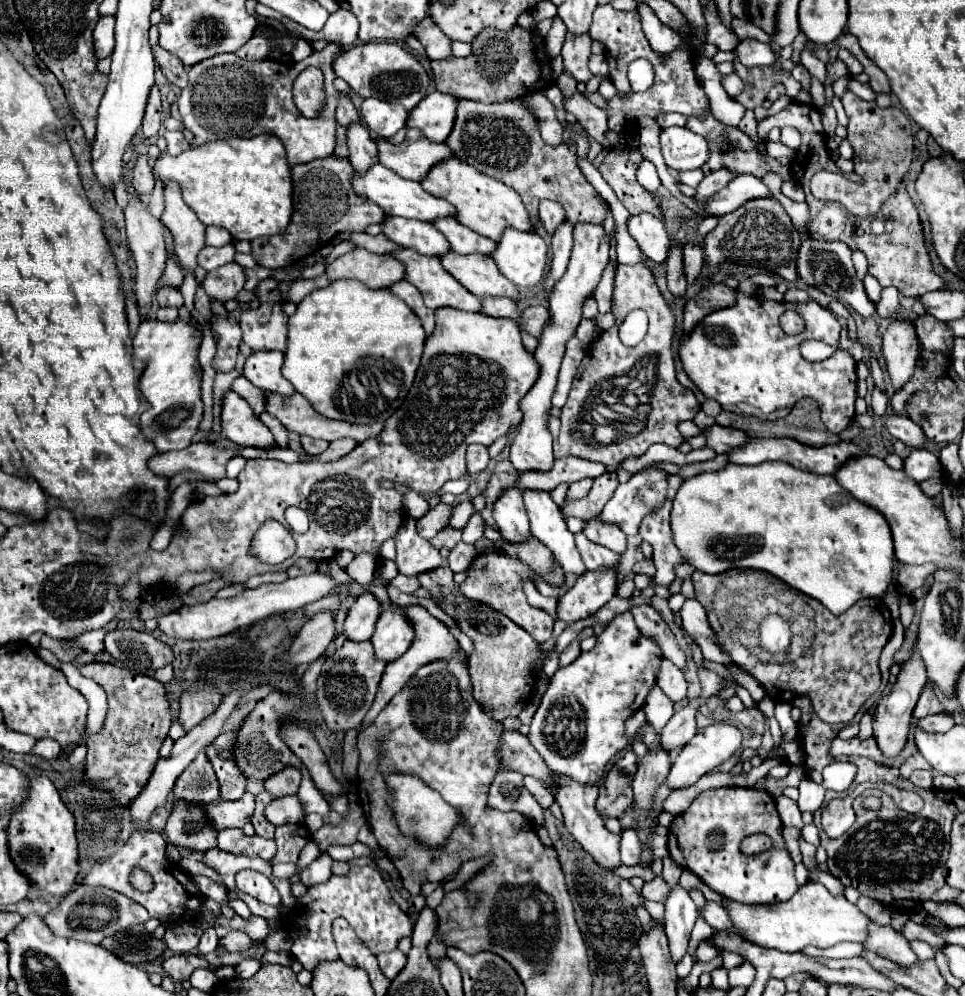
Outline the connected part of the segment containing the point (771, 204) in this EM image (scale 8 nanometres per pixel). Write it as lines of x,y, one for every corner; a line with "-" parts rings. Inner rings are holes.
754,198
742,204
738,210
722,216
720,224
706,236
704,252
710,264
718,262
738,262
748,266
758,266
770,274
782,276
786,282
798,278
796,258
802,244
802,234
792,226
790,216
776,198
-
778,222
784,228
778,228

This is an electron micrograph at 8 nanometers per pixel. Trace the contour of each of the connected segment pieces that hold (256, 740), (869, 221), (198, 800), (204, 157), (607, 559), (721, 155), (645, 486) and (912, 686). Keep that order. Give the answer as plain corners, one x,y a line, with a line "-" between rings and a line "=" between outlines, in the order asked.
270,692
264,700
258,700
254,710
244,718
242,728
238,730
234,740
234,762
246,778
266,780
276,772
284,770
286,766
294,766
298,770
302,768
302,762
294,756
294,752
290,752
290,748
286,748
286,744
278,736
280,716
292,714
298,708
300,708
300,700
296,696
288,696
284,692
=
904,182
898,184
896,192
886,200
886,204
882,204
878,216
870,216
870,218
852,218
852,224
846,222
844,232
828,232
826,236
822,236
822,232
826,232
826,228
818,226
808,230
810,236
814,240
842,240
844,244
850,246
850,250
860,250
864,252
866,260
868,260
868,274
874,276
880,286
888,288
894,286
898,288
898,292
902,292
904,296
910,298
920,298
926,292
934,292
934,290
944,290
946,284
944,280
932,270
932,260
928,254
928,246
924,240
924,232
920,226
920,216
918,210
914,206
914,200
908,196
=
206,754
196,756
190,766
182,772
182,776
178,776
172,788
172,796
174,800
184,800
202,808
220,800
218,778
210,760
206,760
=
260,134
250,140
230,138
204,144
202,148
190,148
180,156
164,154
158,160
150,162
152,170
158,174
158,180
176,180
182,188
186,204
194,208
196,216
206,226
222,226
236,240
256,240
262,236
282,234
292,220
292,172
286,160
284,144
278,136
=
582,532
576,534
576,546
588,570
598,570
598,568
618,570
620,556
614,552
608,552
608,548
598,548
598,544
590,544
590,540
586,540
=
710,112
706,114
706,120
688,118
686,128
700,134
708,142
710,158
702,168
704,174
724,166
738,174
750,174
750,156
760,156
756,144
740,128
730,128
716,122
=
648,468
632,476
630,482
620,484
614,496
606,502
600,520
616,524
626,536
638,532
638,524
648,512
654,512
666,498
666,476
662,470
=
914,642
910,658
906,662
902,662
902,666
900,666
900,674
892,686
892,692
882,696
876,704
876,710
874,710
874,722
872,722
874,724
874,738
886,756
898,756
900,750
904,748
906,738
908,738
908,730
912,724
912,710
914,710
924,686
926,686
926,670
924,670
924,662
918,654
918,646

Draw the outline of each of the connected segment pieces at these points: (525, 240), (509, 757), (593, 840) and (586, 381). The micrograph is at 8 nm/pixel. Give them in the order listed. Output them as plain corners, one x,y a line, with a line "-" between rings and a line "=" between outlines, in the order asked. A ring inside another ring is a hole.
508,228
492,258
510,282
520,288
530,288
546,276
548,246
538,234
=
504,732
500,756
502,764
510,764
510,768
514,768
516,772
554,784
556,774
546,766
546,762
540,758
540,754
534,750
534,746
528,742
526,736
518,732
=
558,774
558,784
552,788
556,788
556,802
562,808
564,824
566,824
568,832
594,858
594,862
600,868
604,868
606,872
612,872
622,864
620,862
620,834
608,832
604,826
604,818
596,810
596,796
598,796
600,784
602,784
602,780
594,788
582,788
582,784
574,784
574,780
568,780
568,776
=
618,264
612,314
616,324
604,330
598,342
590,344
574,376
572,390
560,414
562,428
558,440
554,442
554,458
564,458
570,454
618,468
624,458
642,456
656,442
678,448
684,442
682,434
678,432
678,424
684,420
694,420
700,410
694,392
686,390
676,380
670,350
674,336
674,314
664,302
652,272
644,272
644,264
-
636,308
648,314
648,334
640,344
628,348
618,338
618,326
628,312
-
602,420
608,420
610,424
618,422
614,428
616,436
604,440
604,444
594,438
594,430

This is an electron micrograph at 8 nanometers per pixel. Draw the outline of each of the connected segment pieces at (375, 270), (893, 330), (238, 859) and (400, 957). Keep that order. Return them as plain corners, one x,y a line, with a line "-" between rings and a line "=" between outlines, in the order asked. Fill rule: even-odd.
356,248
326,266
330,280
356,278
370,288
390,288
404,278
404,264
392,254
374,254
364,248
=
896,318
884,332
882,354
886,358
886,368
896,390
910,380
918,360
918,338
914,322
906,318
=
218,848
206,852
206,862
222,876
226,888
236,890
234,886
234,876
236,872
244,868
254,868
254,870
264,870
264,874
272,881
272,864
262,860
262,858
248,858
248,856
236,856
230,852
222,852
=
398,948
394,952
386,952
386,954
378,956
378,966
388,980
394,980
398,976
398,972
404,968
404,964
406,964
406,956

